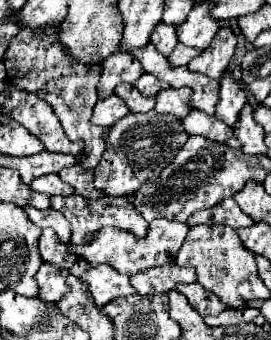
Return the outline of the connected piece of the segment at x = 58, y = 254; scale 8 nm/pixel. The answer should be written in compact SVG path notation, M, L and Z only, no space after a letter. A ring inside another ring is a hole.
M44 229L42 231L38 249L40 249L42 261L54 263L54 265L64 267L64 269L70 269L74 265L74 261L78 259L78 257L74 257L74 253L68 251L68 245L62 245L58 241L58 235L54 233L54 229Z

